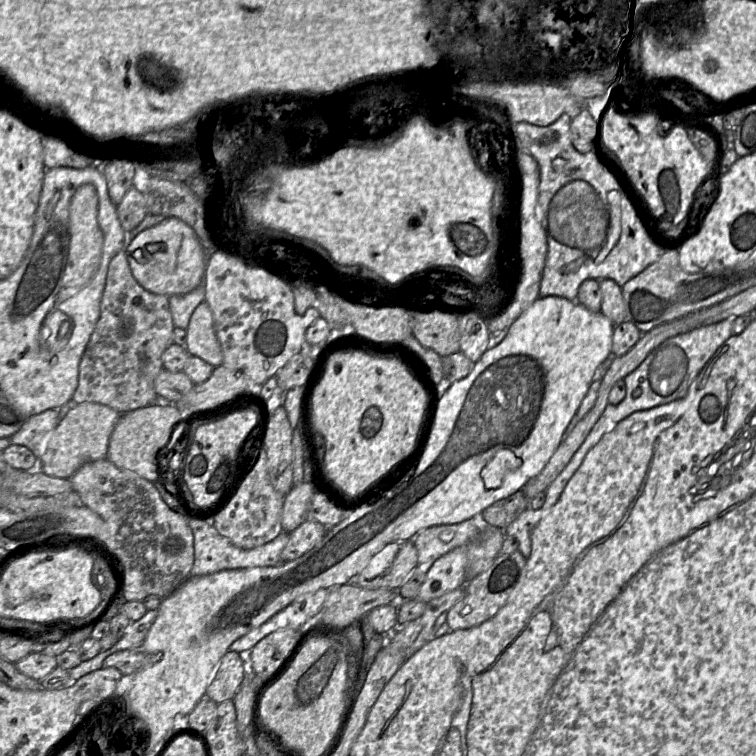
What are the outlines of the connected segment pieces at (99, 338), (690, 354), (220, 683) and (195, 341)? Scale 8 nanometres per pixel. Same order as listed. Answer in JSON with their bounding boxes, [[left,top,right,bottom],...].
[[72,249,175,414],[504,317,736,558],[206,650,248,704],[186,300,223,367]]

